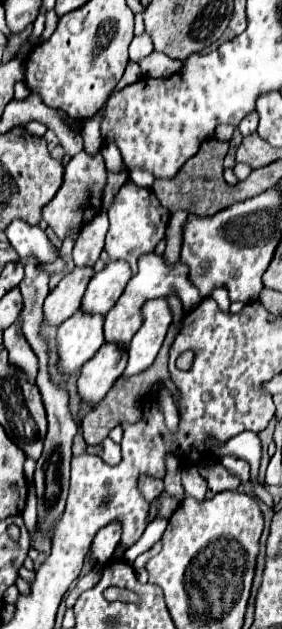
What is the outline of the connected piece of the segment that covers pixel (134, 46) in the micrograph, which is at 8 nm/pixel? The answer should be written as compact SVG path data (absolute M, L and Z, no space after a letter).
M144 32L142 35L134 36L129 46L129 58L131 60L141 60L153 52L153 42L151 36Z

